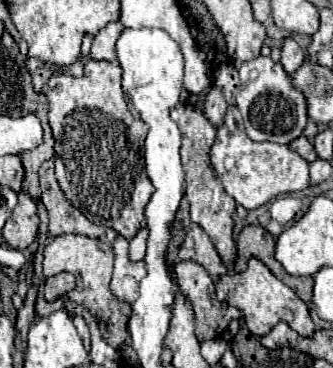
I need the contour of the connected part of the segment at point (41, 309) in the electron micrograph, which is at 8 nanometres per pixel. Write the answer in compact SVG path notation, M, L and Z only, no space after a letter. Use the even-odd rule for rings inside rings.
M38 297L38 299L36 299L36 315L38 315L38 317L46 317L46 315L50 315L50 313L58 311L58 309L64 309L64 301L48 303L48 301L46 301L46 299L42 299L42 297Z

